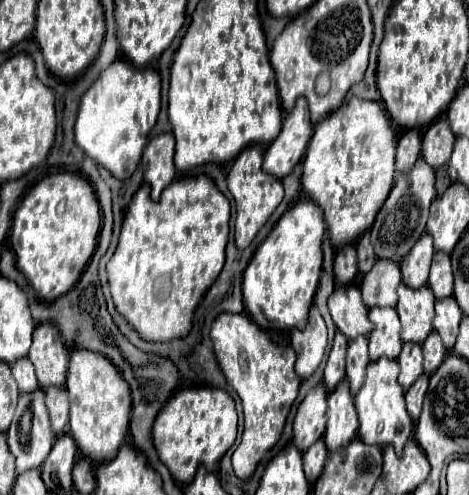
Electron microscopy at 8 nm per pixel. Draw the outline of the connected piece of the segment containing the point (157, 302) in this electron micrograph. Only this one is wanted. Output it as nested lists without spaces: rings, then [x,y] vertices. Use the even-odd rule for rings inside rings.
[[[206,175],[174,179],[164,189],[160,203],[152,203],[146,183],[138,189],[124,215],[118,247],[106,265],[106,273],[116,311],[140,333],[142,339],[166,343],[172,339],[182,339],[190,333],[194,311],[224,267],[228,221],[230,203]]]

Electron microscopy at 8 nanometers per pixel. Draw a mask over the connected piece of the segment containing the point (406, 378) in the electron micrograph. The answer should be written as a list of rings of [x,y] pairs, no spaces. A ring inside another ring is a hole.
[[[404,343],[402,353],[398,357],[400,377],[398,383],[408,389],[424,371],[422,371],[422,347],[416,343]]]

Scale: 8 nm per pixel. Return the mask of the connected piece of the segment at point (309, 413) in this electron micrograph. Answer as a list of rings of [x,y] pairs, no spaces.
[[[324,385],[314,387],[298,407],[294,419],[294,439],[292,443],[298,451],[306,451],[312,443],[316,443],[326,429],[326,389]]]

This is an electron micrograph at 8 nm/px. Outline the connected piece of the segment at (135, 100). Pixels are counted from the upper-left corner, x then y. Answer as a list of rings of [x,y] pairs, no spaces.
[[[114,61],[82,95],[74,127],[76,145],[116,179],[128,179],[140,163],[150,129],[160,113],[160,75],[154,69],[136,69],[128,61]]]

